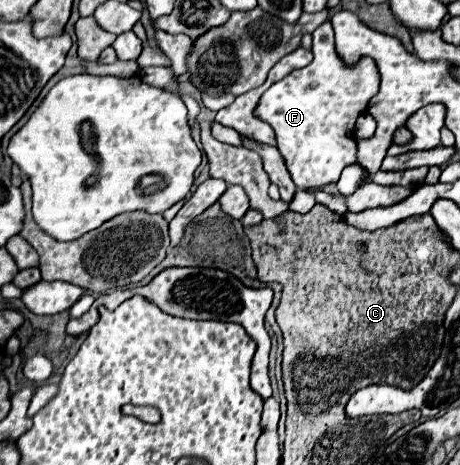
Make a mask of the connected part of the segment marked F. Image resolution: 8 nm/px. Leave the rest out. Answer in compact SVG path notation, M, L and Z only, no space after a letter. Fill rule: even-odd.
M323 23L313 31L315 59L285 79L273 83L257 105L257 117L267 121L277 135L277 147L287 163L297 189L315 189L337 183L345 165L355 163L355 121L367 111L369 101L379 91L379 67L373 59L361 57L355 65L345 65L335 49L333 27Z

